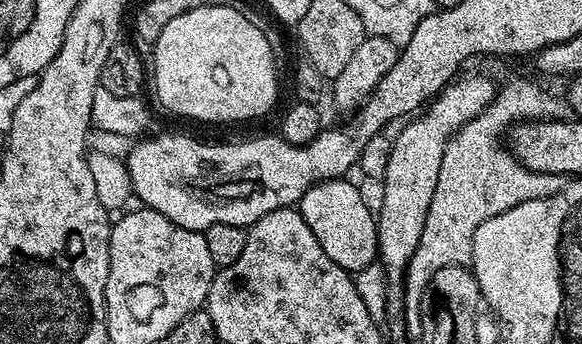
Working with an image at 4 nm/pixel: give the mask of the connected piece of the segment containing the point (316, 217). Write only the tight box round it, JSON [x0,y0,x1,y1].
[297,177,379,272]

